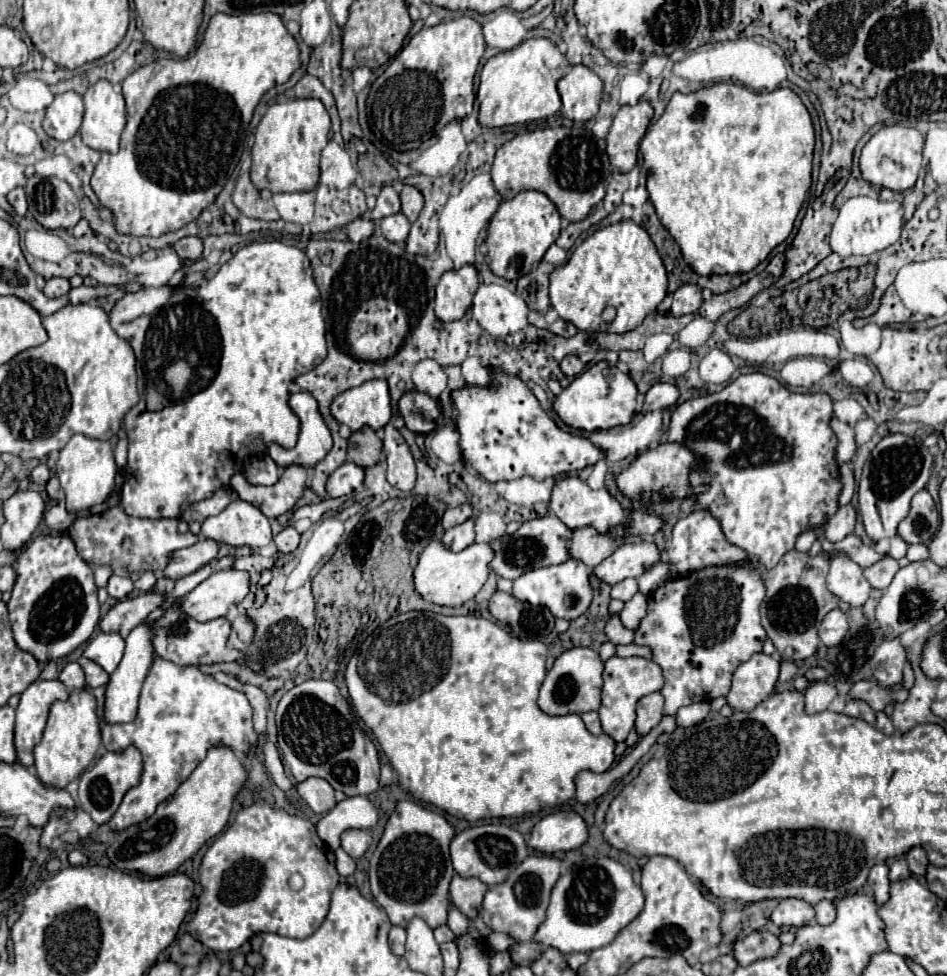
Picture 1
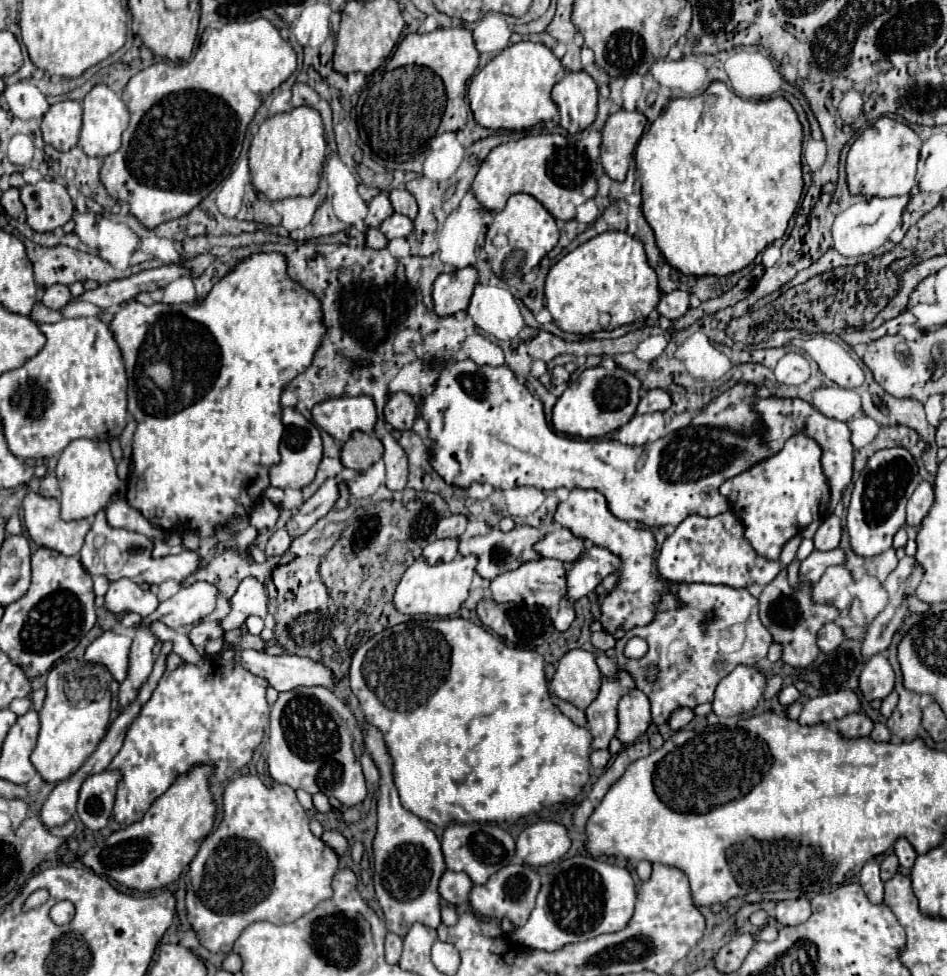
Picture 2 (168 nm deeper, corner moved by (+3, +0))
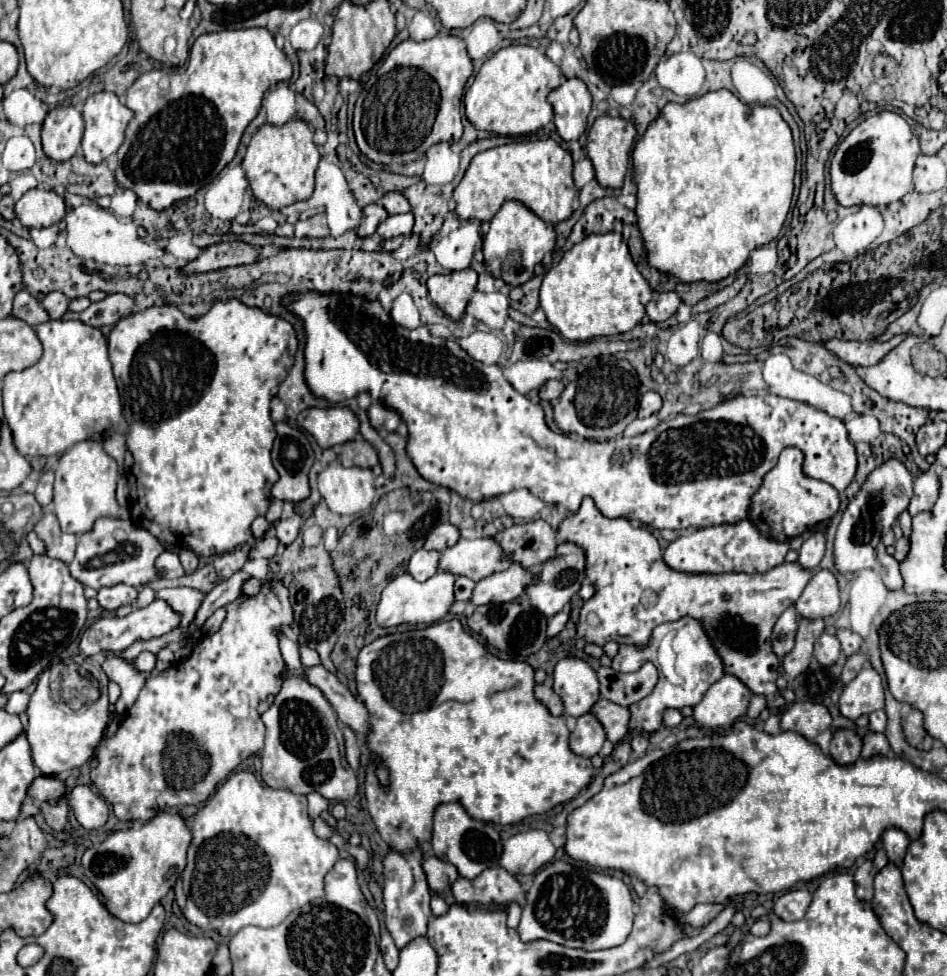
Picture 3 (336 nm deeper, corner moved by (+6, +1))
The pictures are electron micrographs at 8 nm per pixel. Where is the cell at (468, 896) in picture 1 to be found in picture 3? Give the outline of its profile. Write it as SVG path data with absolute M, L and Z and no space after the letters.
M428 856L424 862L424 872L428 876L428 886L434 892L448 892L450 886L460 878L456 868L448 862L438 860L436 856Z

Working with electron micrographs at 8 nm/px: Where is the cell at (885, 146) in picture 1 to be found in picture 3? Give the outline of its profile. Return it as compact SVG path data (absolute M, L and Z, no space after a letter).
M880 112L862 120L836 148L830 180L832 192L842 206L854 204L890 204L908 194L912 186L914 160L920 154L920 144L908 122L896 112Z

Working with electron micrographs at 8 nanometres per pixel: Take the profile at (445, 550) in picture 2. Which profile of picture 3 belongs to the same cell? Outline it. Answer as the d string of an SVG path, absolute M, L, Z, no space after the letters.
M424 548L416 550L408 562L408 572L418 582L424 582L438 572L438 560L440 560L440 552L436 550L424 550Z

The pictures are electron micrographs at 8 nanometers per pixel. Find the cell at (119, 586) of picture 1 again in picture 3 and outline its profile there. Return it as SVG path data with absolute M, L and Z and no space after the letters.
M116 584L110 588L102 588L98 592L98 602L104 610L118 610L120 606L132 606L136 602L138 596L138 588L128 586L128 584Z

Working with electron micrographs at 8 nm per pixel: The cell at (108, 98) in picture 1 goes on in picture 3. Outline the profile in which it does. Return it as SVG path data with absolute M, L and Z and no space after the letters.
M96 92L92 96L86 98L84 106L82 106L82 116L84 116L84 138L82 138L82 152L84 152L84 158L92 164L100 164L104 162L110 154L116 154L120 144L124 142L124 130L128 126L128 122L132 120L134 112L124 106L118 96L114 92Z

